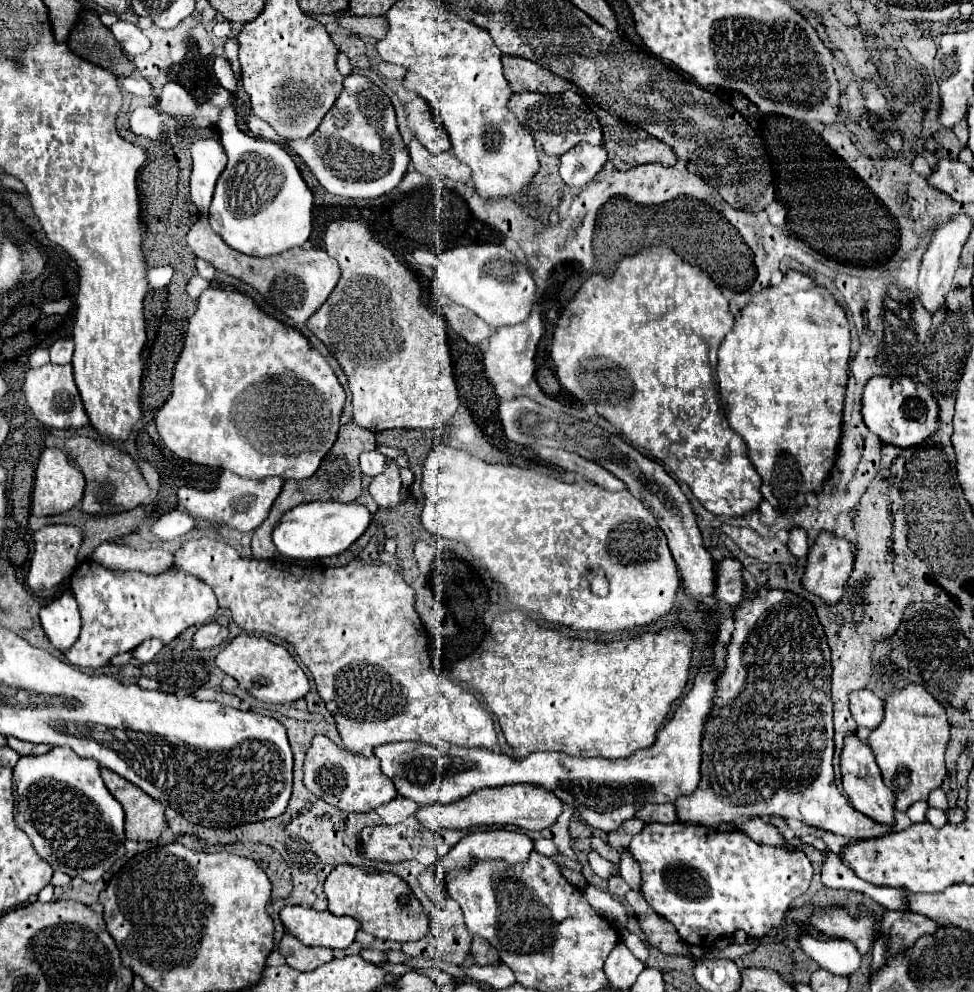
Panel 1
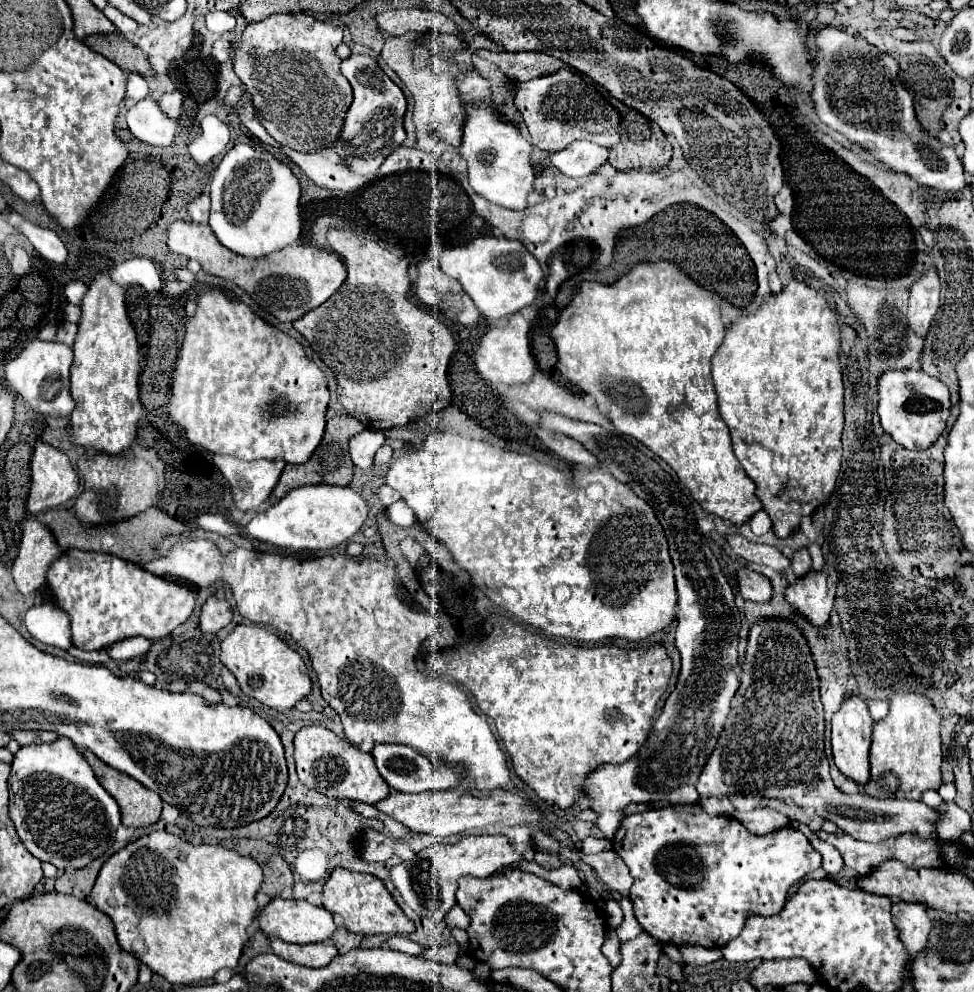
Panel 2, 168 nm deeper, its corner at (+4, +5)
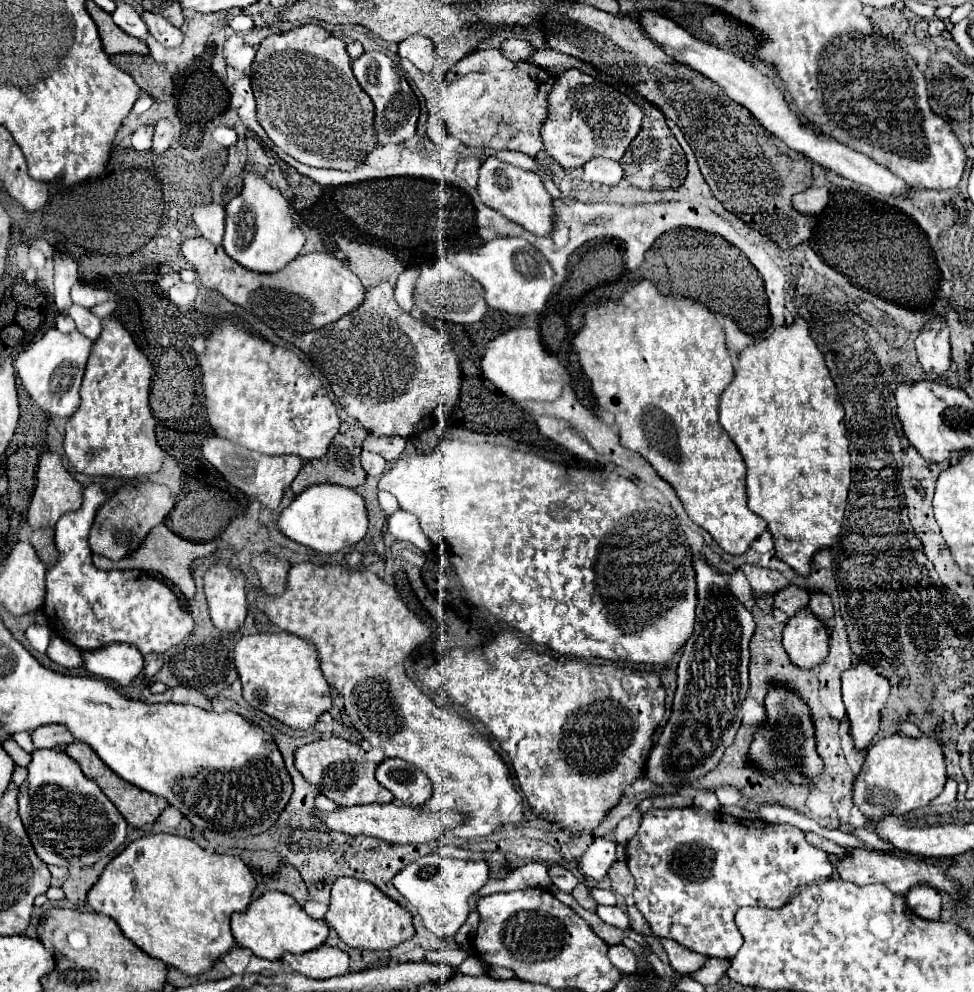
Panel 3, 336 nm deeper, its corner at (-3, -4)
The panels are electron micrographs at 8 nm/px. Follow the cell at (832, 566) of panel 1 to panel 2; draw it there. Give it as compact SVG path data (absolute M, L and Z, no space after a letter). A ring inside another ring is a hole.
M809 571L809 575L799 577L787 587L785 599L803 613L813 625L825 625L835 603L839 575L837 571Z

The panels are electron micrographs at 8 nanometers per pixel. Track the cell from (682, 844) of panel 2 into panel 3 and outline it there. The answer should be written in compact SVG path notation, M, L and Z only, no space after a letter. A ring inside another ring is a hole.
M650 808L636 836L630 840L628 868L636 878L634 900L640 914L658 938L672 938L682 946L702 954L732 958L742 946L734 914L742 906L782 908L798 886L828 880L834 872L828 854L806 842L804 834L788 824L768 824L762 820L736 820L730 814L710 814L704 808Z

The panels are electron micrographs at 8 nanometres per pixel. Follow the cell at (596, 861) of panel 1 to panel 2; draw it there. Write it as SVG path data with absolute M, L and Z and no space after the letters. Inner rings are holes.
M587 837L587 839L583 839L583 843L581 843L581 849L585 851L585 853L601 853L601 851L605 851L609 847L609 843L601 837L601 839L595 839L595 837Z

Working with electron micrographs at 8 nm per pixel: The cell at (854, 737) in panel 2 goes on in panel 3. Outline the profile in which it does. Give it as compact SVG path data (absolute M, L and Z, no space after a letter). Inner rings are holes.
M858 660L842 674L844 706L848 712L848 720L850 720L850 732L852 732L852 738L854 738L854 744L858 750L864 750L870 744L870 740L874 738L874 734L878 732L880 710L886 704L888 694L890 694L888 678L882 676L880 672L876 672L866 660Z

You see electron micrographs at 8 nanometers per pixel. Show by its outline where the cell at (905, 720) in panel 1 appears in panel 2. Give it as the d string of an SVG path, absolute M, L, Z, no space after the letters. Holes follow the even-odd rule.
M895 693L889 701L887 717L873 723L871 781L863 791L879 799L919 799L923 791L939 789L943 761L939 721L941 715L925 695Z

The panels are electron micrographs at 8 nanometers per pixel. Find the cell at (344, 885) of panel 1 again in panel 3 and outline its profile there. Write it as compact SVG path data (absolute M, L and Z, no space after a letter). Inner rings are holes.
M338 878L332 884L332 900L326 922L336 930L342 942L356 950L390 950L414 936L412 914L384 896L384 892L370 882L360 882L356 878Z

